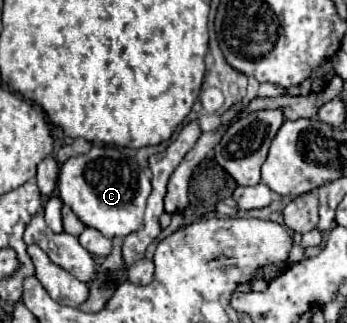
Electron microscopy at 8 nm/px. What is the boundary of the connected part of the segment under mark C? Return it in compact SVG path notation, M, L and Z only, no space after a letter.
M93 147L85 155L77 155L61 165L57 191L61 201L87 225L105 237L127 237L143 229L143 213L151 195L151 177L137 161L117 147Z

